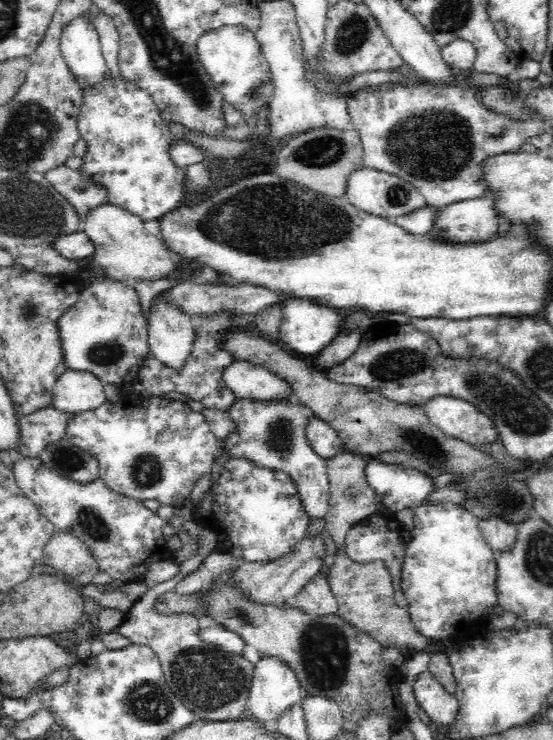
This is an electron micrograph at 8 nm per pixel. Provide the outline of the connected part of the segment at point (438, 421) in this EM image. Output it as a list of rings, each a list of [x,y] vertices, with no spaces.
[[[438,395],[430,397],[423,406],[430,422],[448,437],[480,446],[487,441],[494,441],[497,436],[492,420],[467,400]]]

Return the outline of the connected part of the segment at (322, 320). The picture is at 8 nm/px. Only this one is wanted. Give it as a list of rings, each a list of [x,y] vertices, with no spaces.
[[[293,297],[286,299],[282,306],[283,317],[279,326],[279,339],[298,354],[307,356],[318,354],[323,348],[330,346],[335,336],[340,334],[344,321],[340,320],[338,309],[330,305],[321,305],[314,298]]]

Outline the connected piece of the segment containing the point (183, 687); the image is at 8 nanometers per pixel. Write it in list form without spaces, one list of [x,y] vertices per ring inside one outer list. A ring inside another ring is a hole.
[[[203,527],[198,535],[198,547],[192,558],[180,565],[179,573],[172,579],[146,591],[125,614],[117,631],[127,636],[134,644],[150,647],[161,662],[163,673],[169,688],[195,715],[195,721],[226,721],[243,718],[247,707],[251,673],[254,663],[243,656],[226,652],[219,646],[206,643],[201,639],[199,615],[192,612],[178,612],[177,609],[162,609],[160,598],[172,590],[191,572],[195,571],[203,560],[216,550],[217,534]]]

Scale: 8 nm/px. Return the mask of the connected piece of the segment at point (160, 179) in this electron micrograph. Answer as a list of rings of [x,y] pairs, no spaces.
[[[120,75],[86,84],[78,117],[78,128],[88,144],[83,172],[105,184],[108,201],[122,205],[143,221],[157,223],[180,205],[184,177],[184,168],[174,165],[166,152],[174,138],[158,110],[144,90]]]

